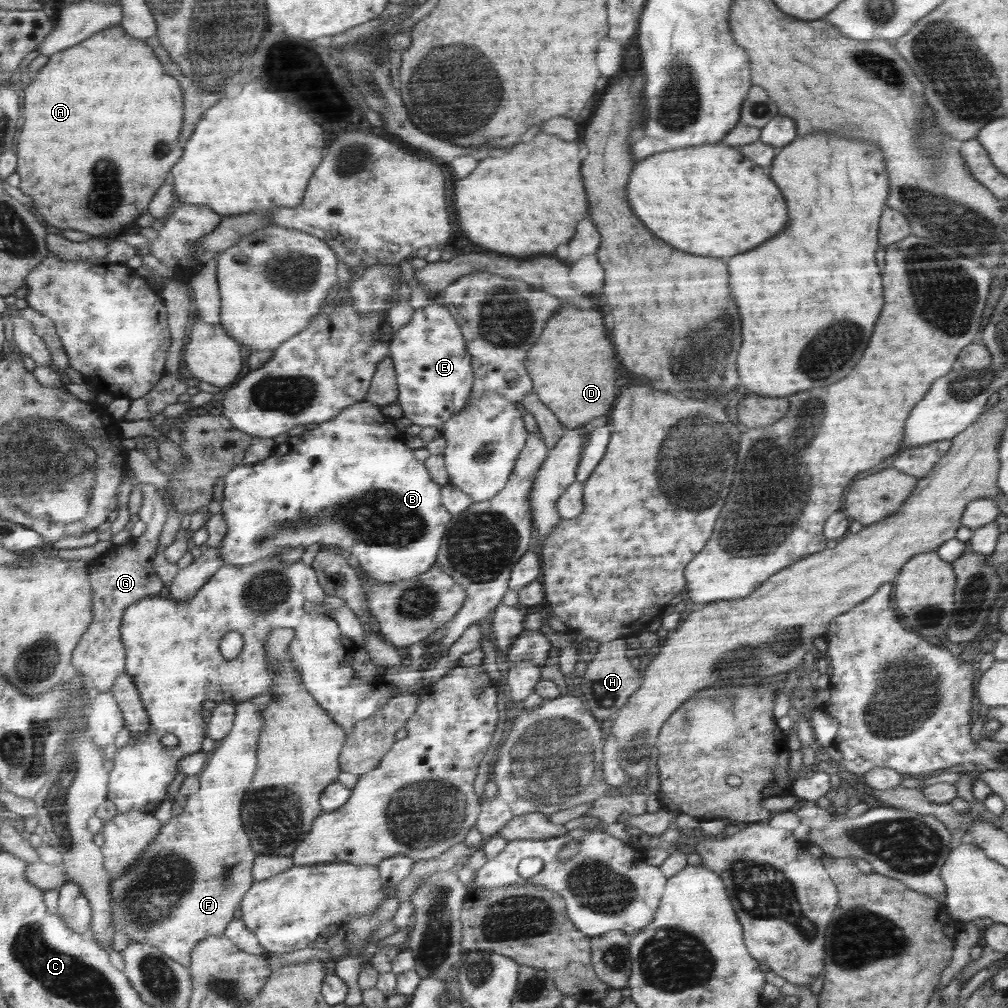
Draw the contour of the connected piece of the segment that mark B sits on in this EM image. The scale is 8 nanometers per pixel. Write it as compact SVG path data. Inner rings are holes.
M366 401L358 402L344 409L339 414L339 417L322 423L322 426L308 428L307 431L298 436L286 437L288 438L288 440L284 440L286 444L282 444L281 440L271 455L262 462L253 465L244 466L240 464L235 466L232 472L225 477L225 499L219 508L229 525L228 537L224 539L224 545L221 546L225 564L248 566L258 560L263 560L263 558L280 556L281 550L285 550L285 548L307 547L317 542L320 545L332 544L332 546L342 548L348 554L353 554L359 560L360 571L363 575L378 582L393 584L393 582L405 580L408 577L420 576L420 574L424 574L427 570L433 568L432 564L435 565L438 561L441 540L446 534L447 525L450 524L452 514L442 503L442 487L432 480L423 461L418 462L414 458L412 450L402 440L398 440L398 432L396 430L390 432L390 428L388 428L388 424L384 424L384 420L386 418L380 414L380 408L378 408L377 404Z

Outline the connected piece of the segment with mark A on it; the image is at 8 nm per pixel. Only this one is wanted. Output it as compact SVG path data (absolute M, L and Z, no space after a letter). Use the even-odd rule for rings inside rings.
M121 24L107 28L72 48L53 54L36 78L23 84L23 92L26 128L18 146L18 172L24 180L22 190L36 200L41 218L58 229L75 229L95 237L122 232L140 216L150 213L152 202L168 180L168 172L172 172L185 154L180 136L186 116L180 80L166 72L152 46L130 34Z

